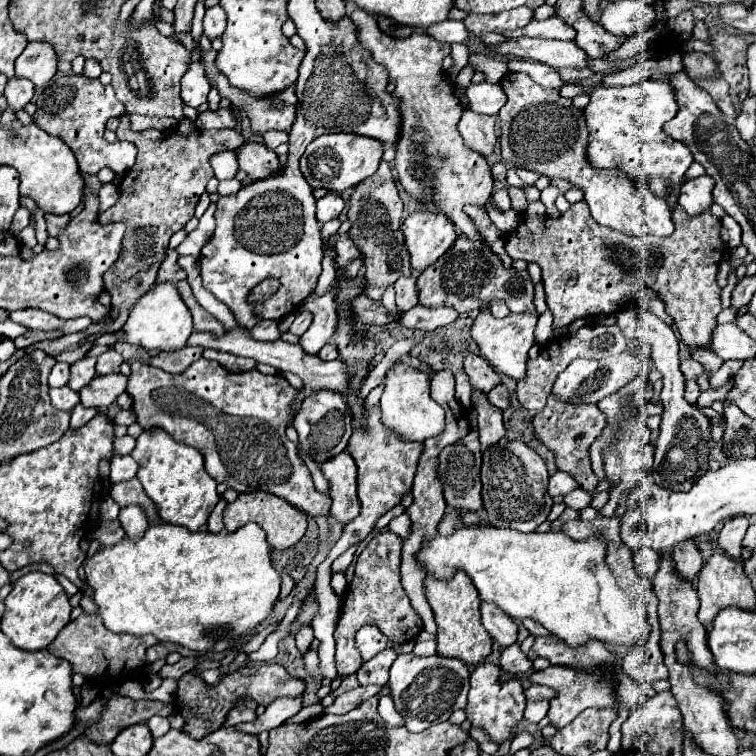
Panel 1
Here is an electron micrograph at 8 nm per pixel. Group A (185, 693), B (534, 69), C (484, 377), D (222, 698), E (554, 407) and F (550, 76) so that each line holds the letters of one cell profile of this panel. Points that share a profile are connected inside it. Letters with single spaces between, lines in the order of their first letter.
A D
B F
C
E

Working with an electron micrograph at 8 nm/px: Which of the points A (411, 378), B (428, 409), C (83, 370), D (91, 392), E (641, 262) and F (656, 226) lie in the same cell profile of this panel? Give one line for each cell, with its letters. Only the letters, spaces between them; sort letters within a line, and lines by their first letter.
A B
C
D
E
F

